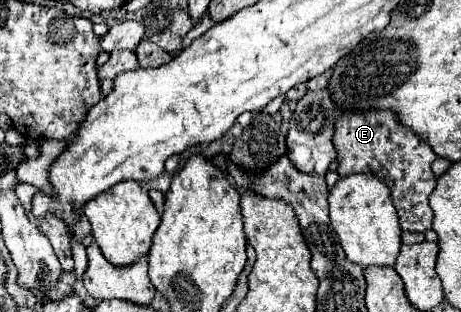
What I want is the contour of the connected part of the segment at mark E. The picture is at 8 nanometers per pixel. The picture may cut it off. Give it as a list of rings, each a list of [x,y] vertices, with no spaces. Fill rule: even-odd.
[[[353,112],[337,118],[333,142],[337,148],[337,172],[341,178],[357,172],[375,174],[389,186],[403,230],[425,232],[431,228],[433,212],[427,200],[437,182],[431,170],[437,154],[429,148],[429,144],[425,144],[425,140],[417,140],[413,132],[401,128],[393,120],[393,112]]]

